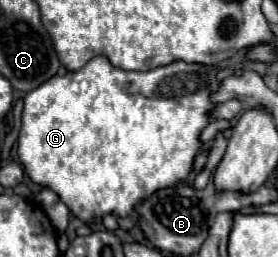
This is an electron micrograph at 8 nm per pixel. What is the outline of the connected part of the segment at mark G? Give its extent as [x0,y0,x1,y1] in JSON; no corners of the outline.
[17,56,219,222]

